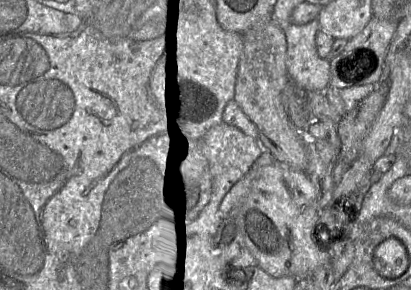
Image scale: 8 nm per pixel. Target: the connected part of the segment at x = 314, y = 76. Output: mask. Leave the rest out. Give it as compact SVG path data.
M316 18L304 25L280 23L287 39L287 69L290 79L307 92L325 92L330 85L330 60L321 58L316 48L316 35L321 31L319 19Z

